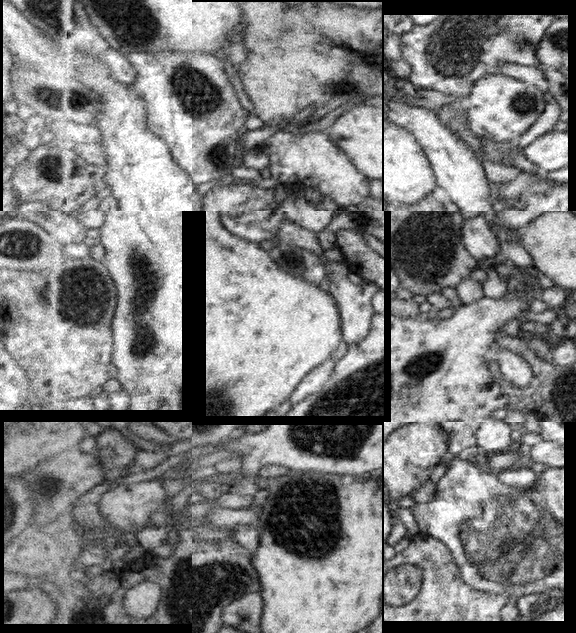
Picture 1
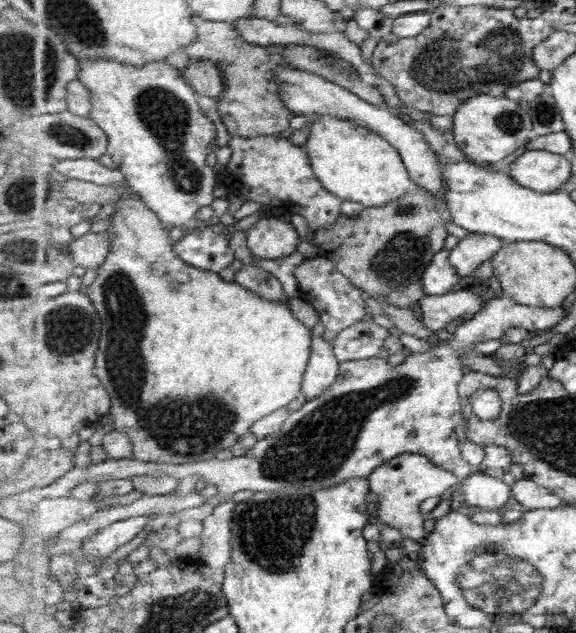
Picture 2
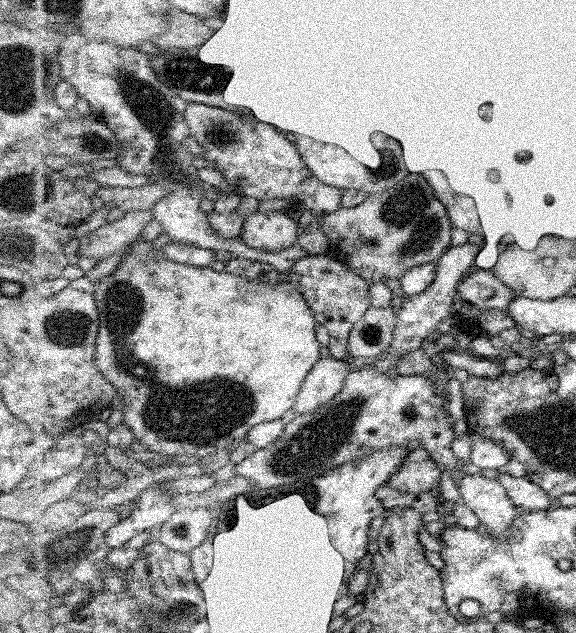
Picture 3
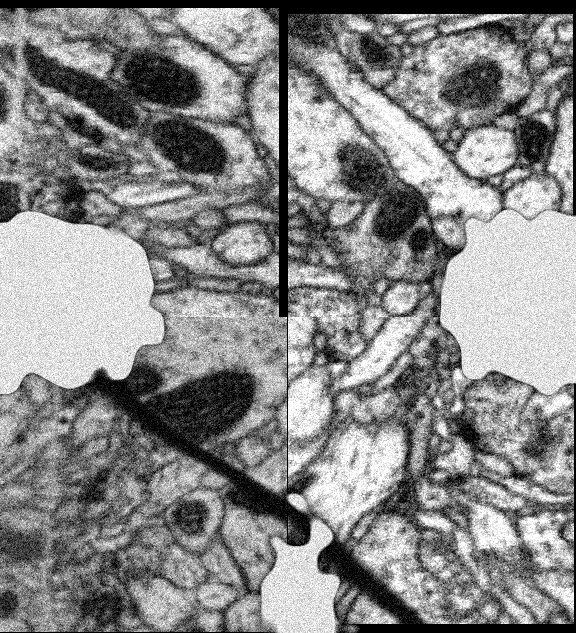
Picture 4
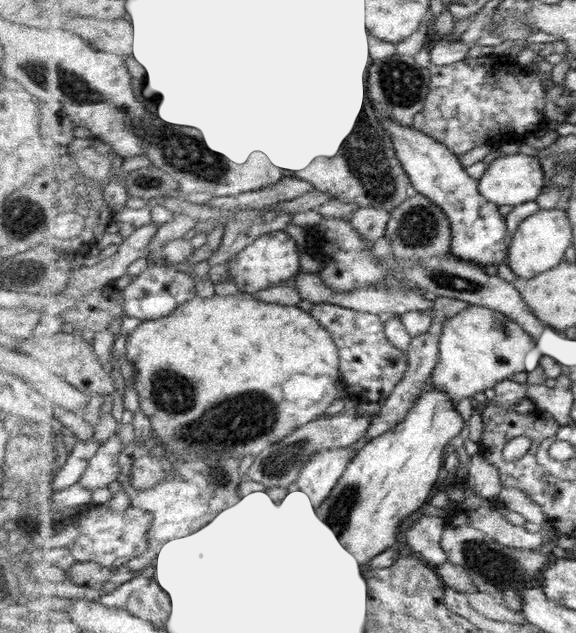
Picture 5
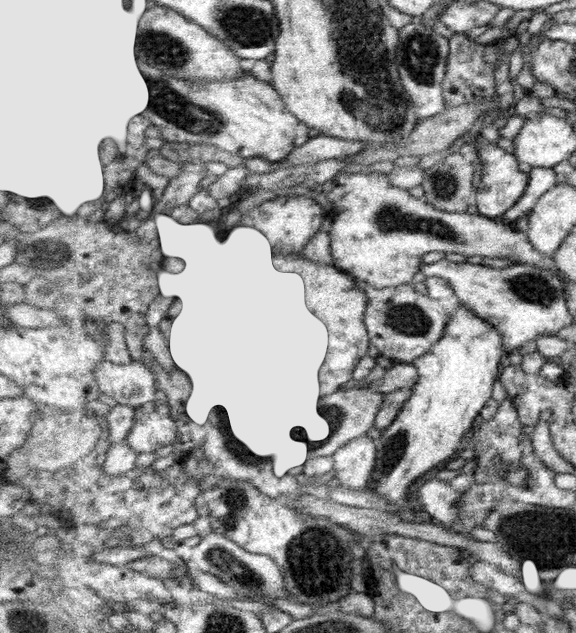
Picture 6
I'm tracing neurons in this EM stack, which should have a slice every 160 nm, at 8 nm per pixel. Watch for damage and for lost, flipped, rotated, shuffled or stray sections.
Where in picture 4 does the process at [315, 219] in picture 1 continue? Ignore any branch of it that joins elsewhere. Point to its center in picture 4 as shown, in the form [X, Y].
[247, 244]

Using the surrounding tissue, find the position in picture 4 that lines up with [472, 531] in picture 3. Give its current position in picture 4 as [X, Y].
[458, 534]

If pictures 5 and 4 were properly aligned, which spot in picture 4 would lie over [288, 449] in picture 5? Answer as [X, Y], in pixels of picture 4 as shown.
[271, 417]

